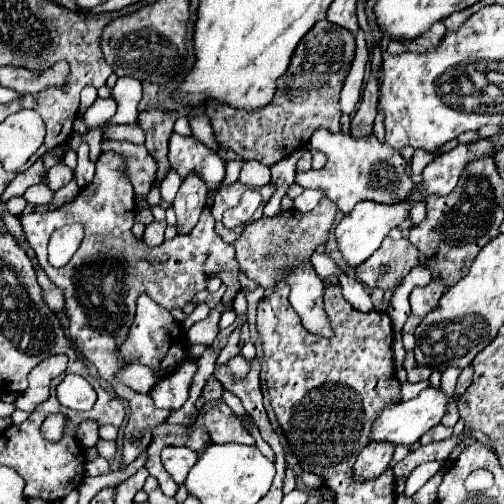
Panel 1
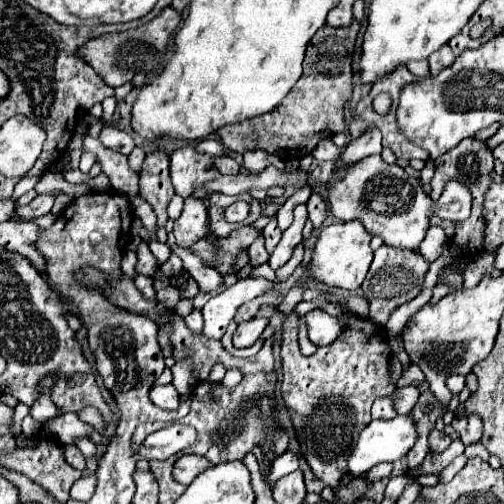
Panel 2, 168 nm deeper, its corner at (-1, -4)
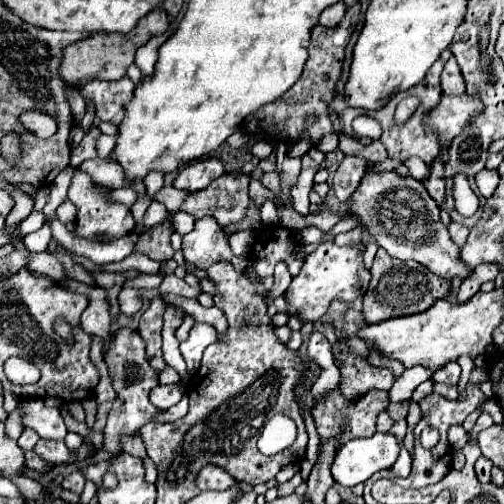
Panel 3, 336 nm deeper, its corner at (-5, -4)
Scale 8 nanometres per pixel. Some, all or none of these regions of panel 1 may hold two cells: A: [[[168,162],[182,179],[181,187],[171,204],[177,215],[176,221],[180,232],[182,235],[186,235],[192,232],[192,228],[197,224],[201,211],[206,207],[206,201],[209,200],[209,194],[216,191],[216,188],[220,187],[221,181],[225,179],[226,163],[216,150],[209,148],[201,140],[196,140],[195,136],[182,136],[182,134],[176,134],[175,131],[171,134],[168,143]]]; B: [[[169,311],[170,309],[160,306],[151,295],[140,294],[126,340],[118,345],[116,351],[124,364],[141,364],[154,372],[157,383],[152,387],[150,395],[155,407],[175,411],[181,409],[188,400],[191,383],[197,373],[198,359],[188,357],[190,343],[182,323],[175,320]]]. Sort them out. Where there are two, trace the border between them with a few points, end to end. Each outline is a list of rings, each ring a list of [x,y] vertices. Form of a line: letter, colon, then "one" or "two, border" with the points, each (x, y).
A: two, border (182, 179), (190, 173), (197, 174), (205, 182), (209, 193)
B: two, border (188, 357), (173, 373), (157, 382)

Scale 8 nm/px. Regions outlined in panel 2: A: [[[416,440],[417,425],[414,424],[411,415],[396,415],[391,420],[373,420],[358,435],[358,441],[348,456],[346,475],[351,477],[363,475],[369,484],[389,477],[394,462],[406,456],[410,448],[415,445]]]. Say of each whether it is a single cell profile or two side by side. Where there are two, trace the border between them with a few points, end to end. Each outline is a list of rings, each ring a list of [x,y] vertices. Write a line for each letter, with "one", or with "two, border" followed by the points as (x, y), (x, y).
A: two, border (392, 464), (389, 461), (380, 461), (362, 474)

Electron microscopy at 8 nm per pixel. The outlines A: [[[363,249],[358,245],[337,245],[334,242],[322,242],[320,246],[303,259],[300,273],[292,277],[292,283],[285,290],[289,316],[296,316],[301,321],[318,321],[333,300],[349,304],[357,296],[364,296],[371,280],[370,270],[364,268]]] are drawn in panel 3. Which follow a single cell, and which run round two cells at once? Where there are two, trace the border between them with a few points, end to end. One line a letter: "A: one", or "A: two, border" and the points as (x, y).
A: one

